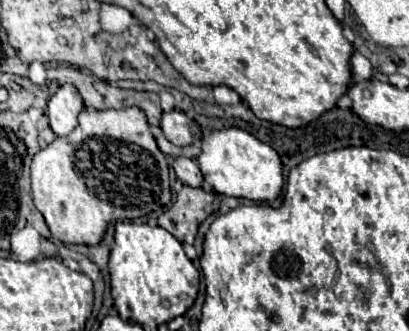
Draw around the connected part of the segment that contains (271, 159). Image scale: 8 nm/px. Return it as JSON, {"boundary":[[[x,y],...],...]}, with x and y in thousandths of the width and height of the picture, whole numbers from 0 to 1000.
{"boundary":[[[548,387],[548,393],[518,393],[509,411],[494,417],[489,465],[484,465],[484,502],[494,502],[499,550],[509,550],[523,580],[577,592],[577,598],[606,598],[621,610],[660,610],[675,604],[689,580],[689,489],[670,447],[636,429],[616,405],[587,387]]]}

